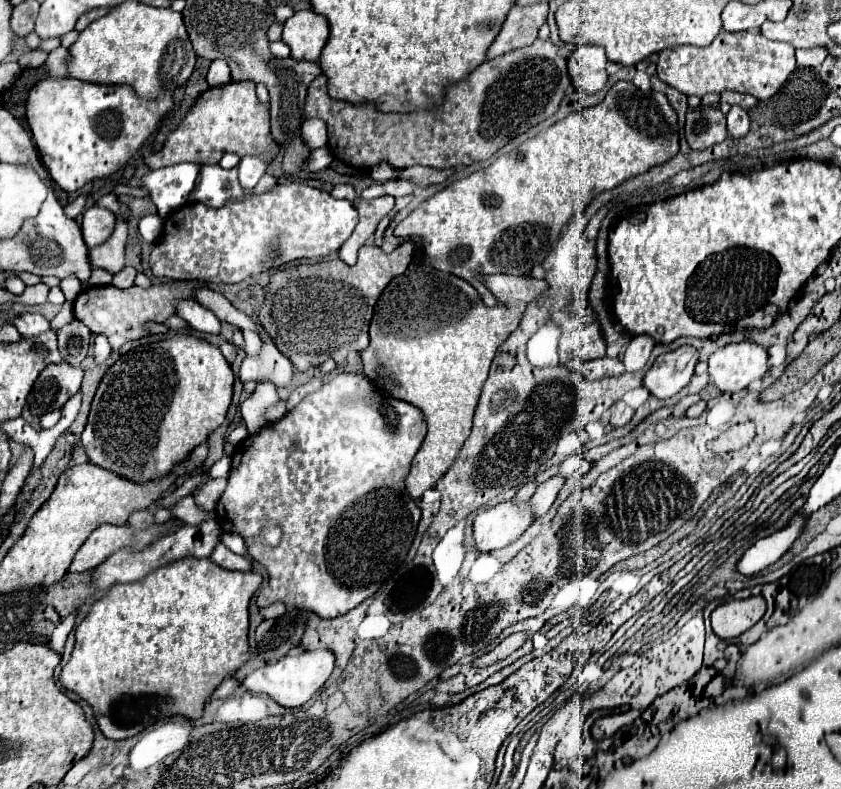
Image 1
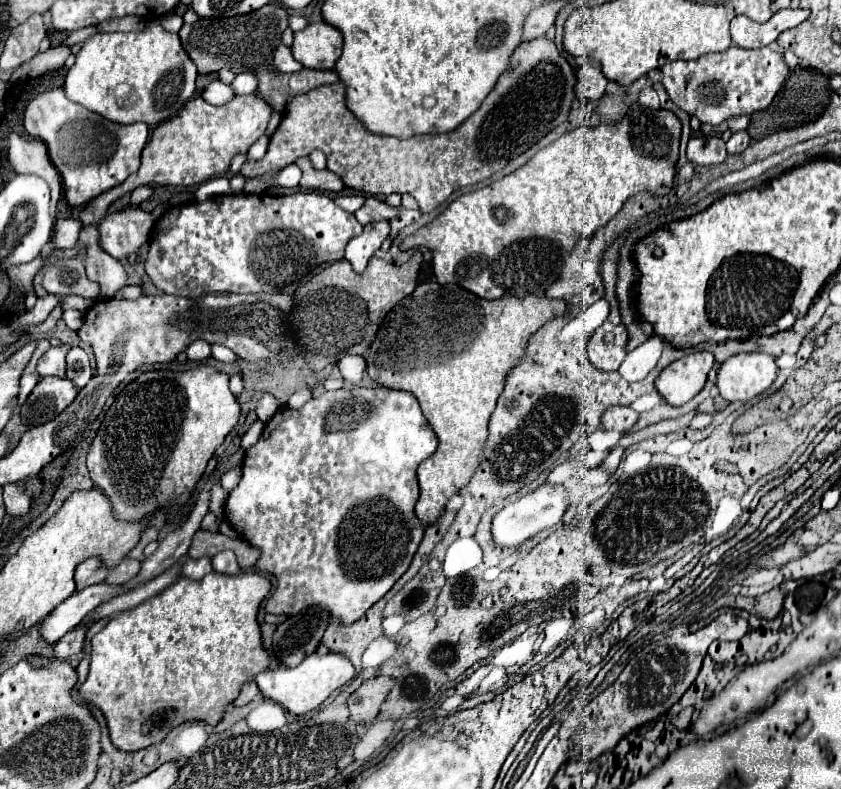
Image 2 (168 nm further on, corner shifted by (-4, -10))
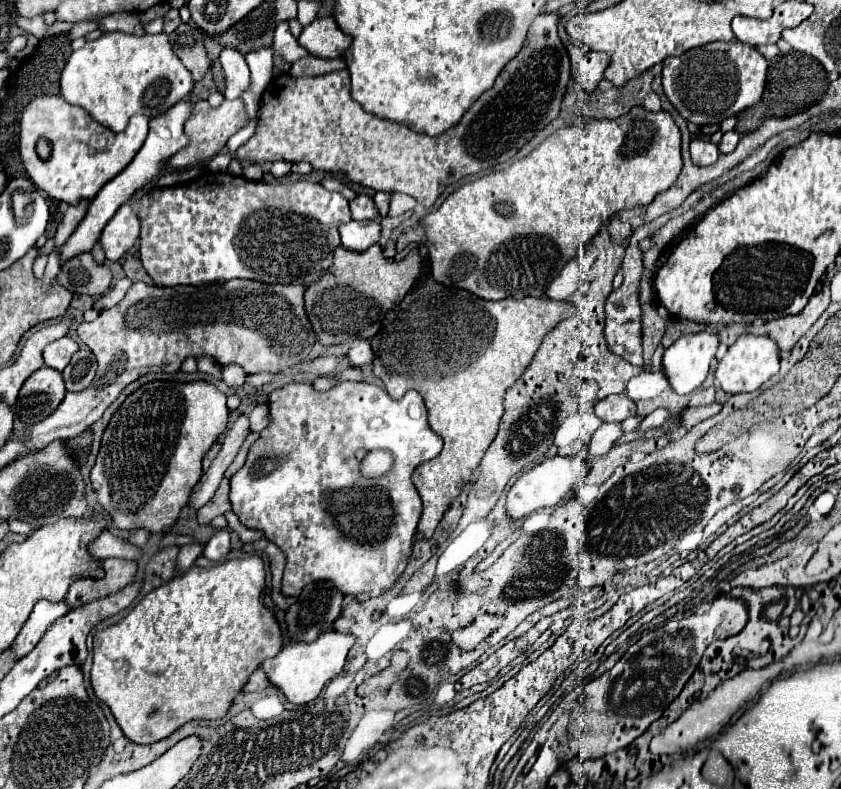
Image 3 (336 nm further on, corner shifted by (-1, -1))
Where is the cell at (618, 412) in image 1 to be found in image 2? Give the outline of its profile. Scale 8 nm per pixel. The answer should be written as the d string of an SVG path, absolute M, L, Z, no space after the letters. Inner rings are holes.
M610 406L602 414L602 428L616 430L620 434L630 432L636 422L638 422L638 412L634 412L630 406Z

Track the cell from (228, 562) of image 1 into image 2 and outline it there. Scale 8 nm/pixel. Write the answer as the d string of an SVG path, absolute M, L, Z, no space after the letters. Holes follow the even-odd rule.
M224 550L224 552L216 554L212 558L212 568L216 572L220 572L220 574L236 574L236 572L240 572L240 566L238 566L236 556L234 556L232 550Z

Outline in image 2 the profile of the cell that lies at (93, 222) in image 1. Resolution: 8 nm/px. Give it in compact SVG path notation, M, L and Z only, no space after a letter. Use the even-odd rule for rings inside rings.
M130 208L108 214L98 226L100 246L112 258L124 260L130 254L138 252L138 248L148 242L152 224L154 224L152 214L144 212L142 208Z

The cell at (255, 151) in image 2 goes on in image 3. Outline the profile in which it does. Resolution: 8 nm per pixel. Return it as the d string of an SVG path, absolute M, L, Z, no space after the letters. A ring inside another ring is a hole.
M223 49L219 55L223 75L225 75L225 99L231 99L231 89L235 89L233 95L243 95L251 87L249 67L239 51L235 49ZM239 91L239 93L237 93Z

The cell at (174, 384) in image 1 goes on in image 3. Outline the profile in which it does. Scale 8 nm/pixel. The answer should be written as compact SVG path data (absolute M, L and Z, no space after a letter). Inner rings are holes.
M151 381L133 391L123 405L111 417L97 461L91 469L91 485L97 491L99 505L111 515L113 525L119 529L145 527L151 533L159 533L171 527L181 509L187 505L189 493L201 477L201 459L207 449L217 441L229 423L229 409L225 393L207 381Z

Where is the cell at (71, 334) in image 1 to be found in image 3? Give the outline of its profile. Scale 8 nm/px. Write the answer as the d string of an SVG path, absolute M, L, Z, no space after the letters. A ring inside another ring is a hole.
M79 349L77 353L73 353L71 363L63 371L67 391L83 391L93 381L95 369L97 361L89 349Z

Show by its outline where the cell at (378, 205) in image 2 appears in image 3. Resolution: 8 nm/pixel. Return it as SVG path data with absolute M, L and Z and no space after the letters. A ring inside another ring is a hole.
M357 195L351 201L351 215L355 221L367 221L367 219L377 219L379 211L369 195Z

